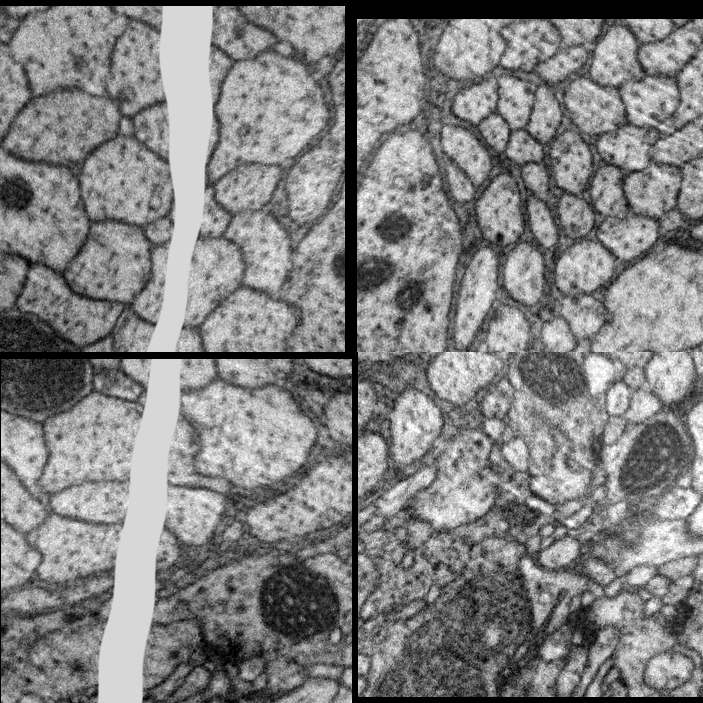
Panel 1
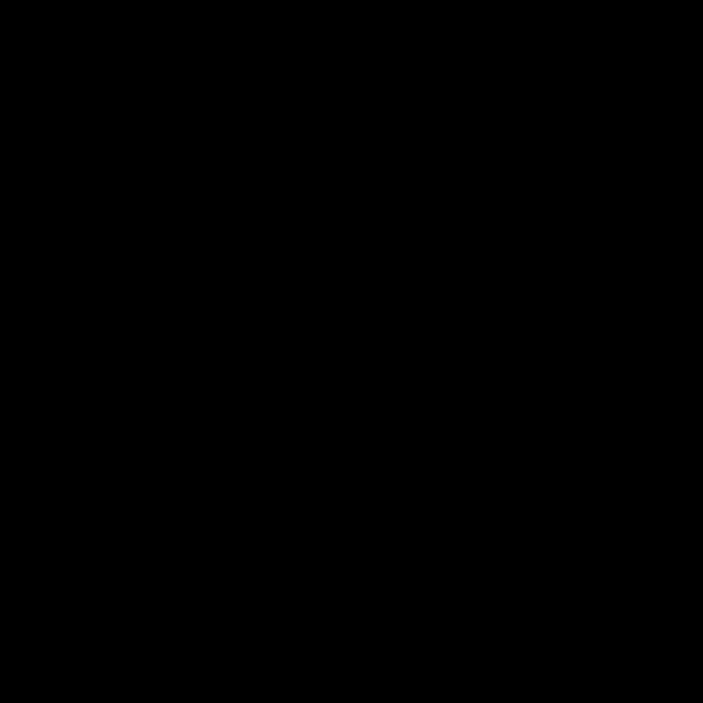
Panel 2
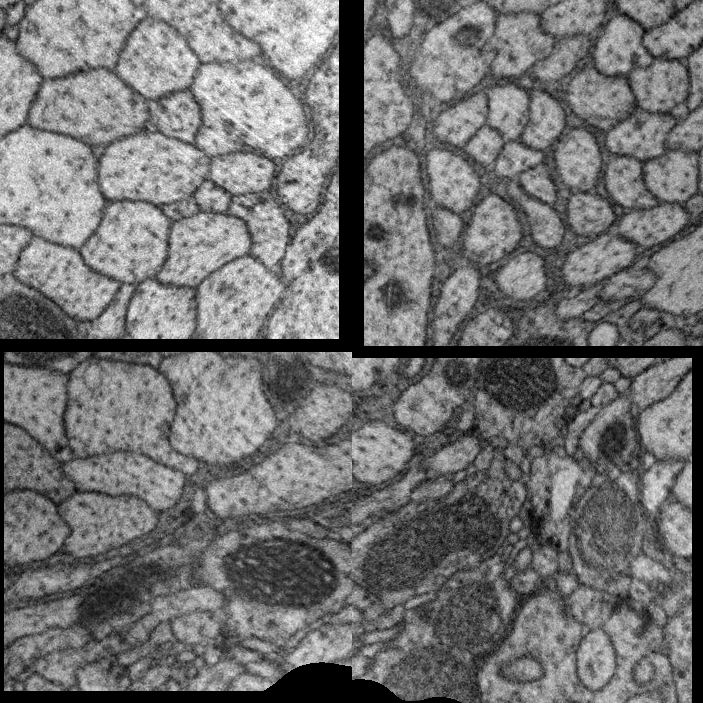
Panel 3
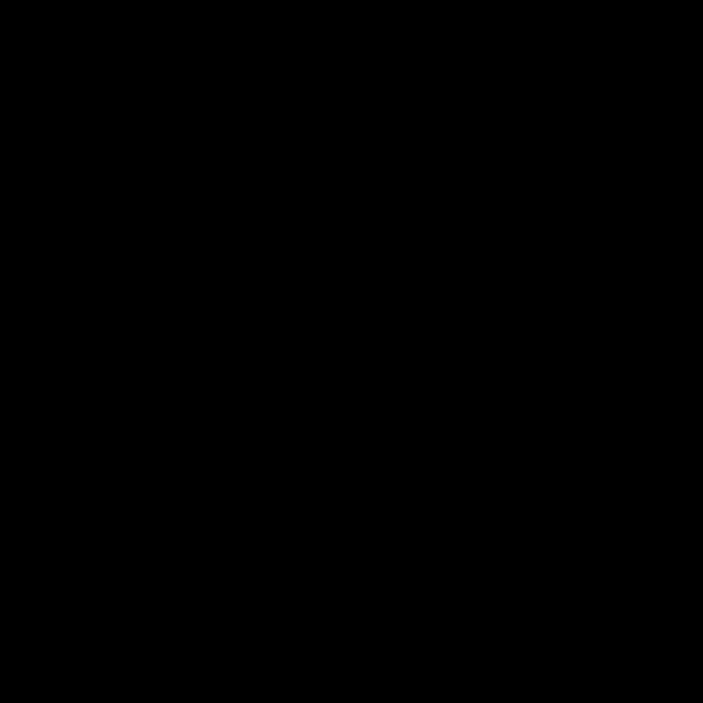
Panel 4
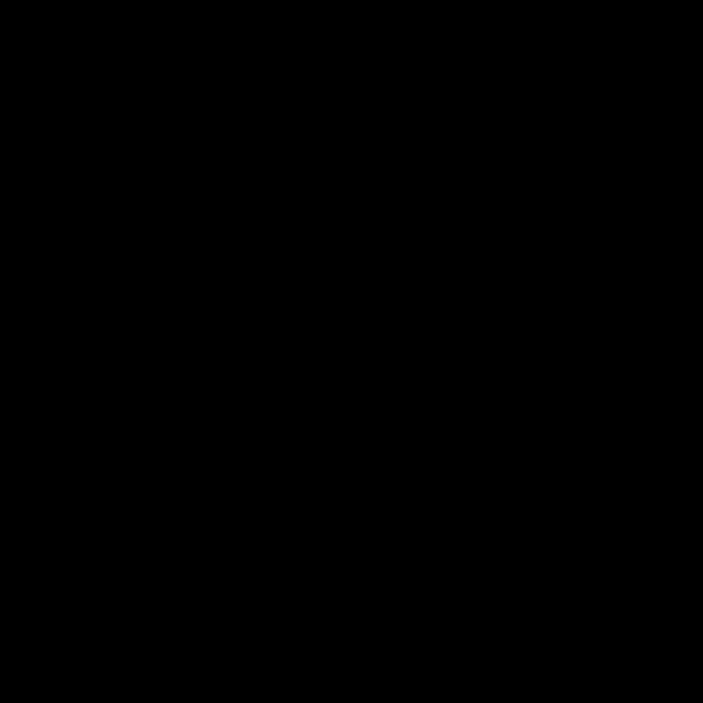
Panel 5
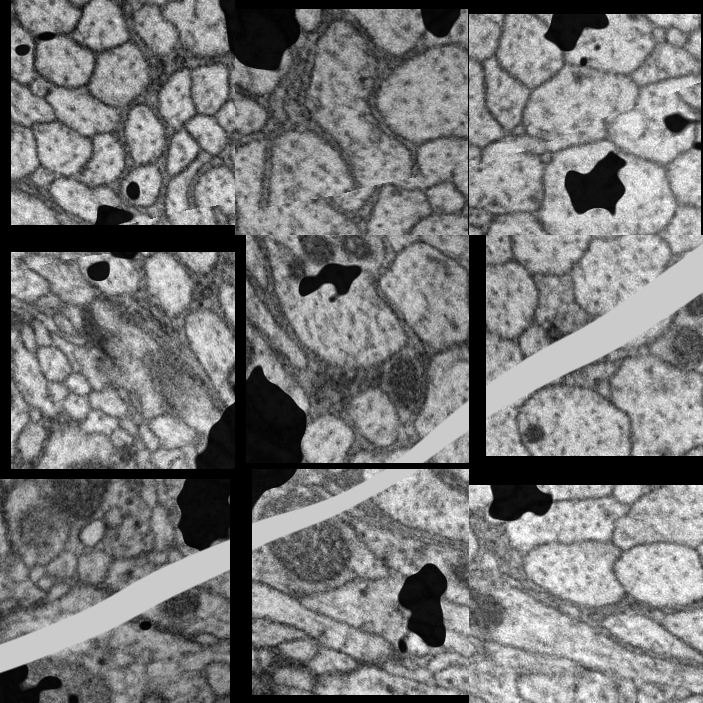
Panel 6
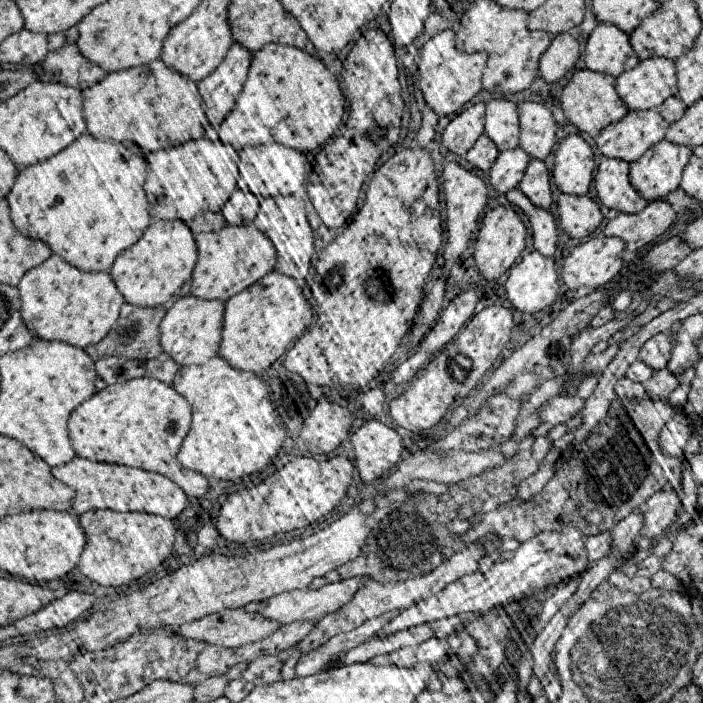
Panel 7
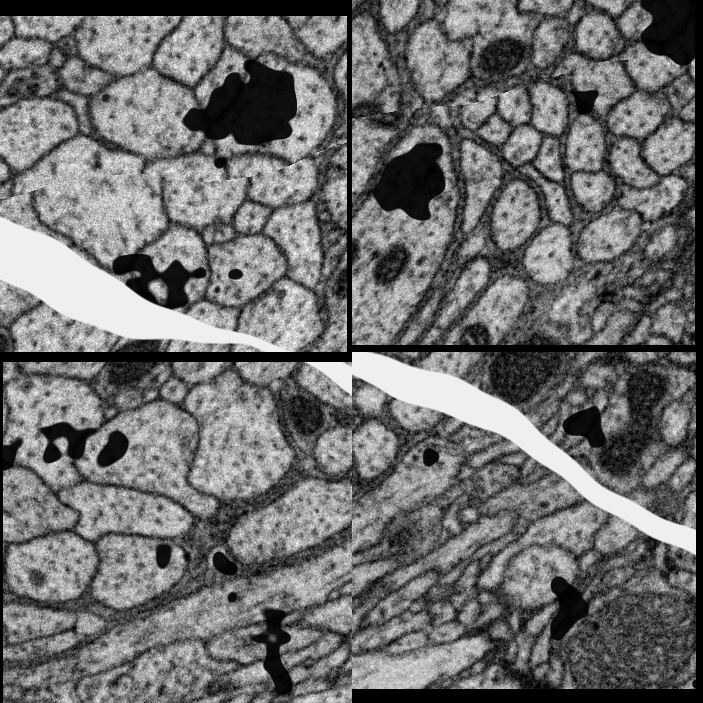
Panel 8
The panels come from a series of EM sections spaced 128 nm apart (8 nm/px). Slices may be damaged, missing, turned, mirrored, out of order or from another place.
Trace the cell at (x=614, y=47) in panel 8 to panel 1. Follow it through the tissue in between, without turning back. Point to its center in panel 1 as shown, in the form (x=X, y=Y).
(x=615, y=60)

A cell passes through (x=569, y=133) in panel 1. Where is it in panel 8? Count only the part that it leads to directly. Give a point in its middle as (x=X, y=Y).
(x=585, y=151)

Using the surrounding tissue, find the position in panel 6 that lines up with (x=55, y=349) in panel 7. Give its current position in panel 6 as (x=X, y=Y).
(x=644, y=357)

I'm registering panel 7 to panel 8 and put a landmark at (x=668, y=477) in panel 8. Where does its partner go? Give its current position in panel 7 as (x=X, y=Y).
(x=661, y=501)

